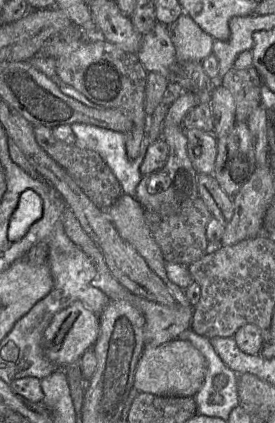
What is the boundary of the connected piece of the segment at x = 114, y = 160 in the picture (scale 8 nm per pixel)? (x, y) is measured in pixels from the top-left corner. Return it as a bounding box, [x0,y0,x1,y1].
[70,123,151,198]

